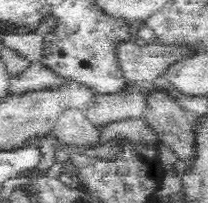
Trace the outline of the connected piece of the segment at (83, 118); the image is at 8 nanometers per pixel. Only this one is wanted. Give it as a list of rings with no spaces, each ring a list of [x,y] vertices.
[[[66,110],[51,129],[64,145],[76,145],[92,149],[102,145],[102,130],[88,118],[84,110]]]

